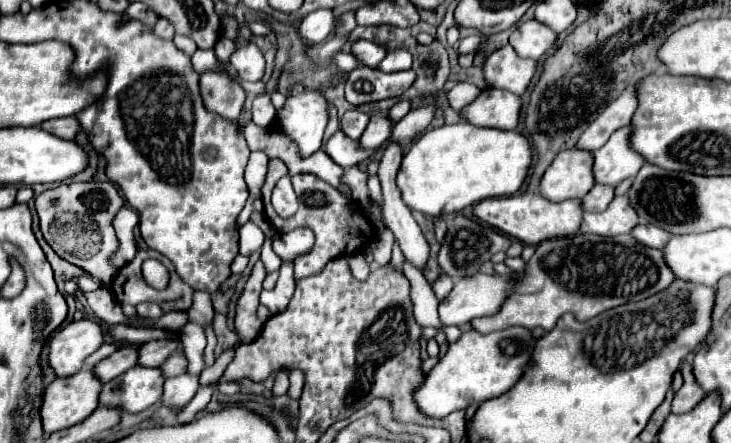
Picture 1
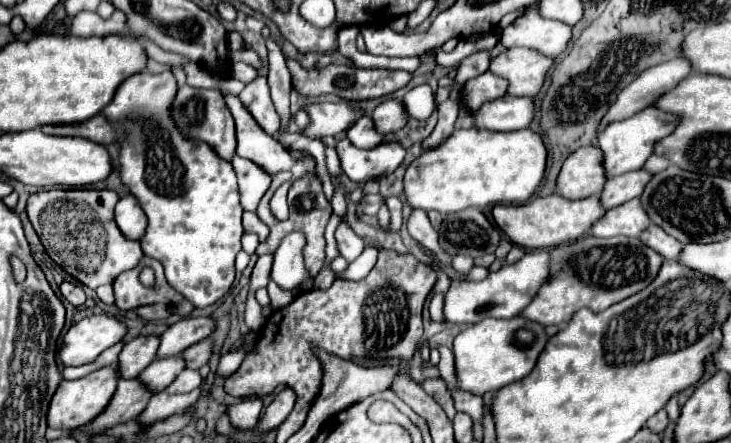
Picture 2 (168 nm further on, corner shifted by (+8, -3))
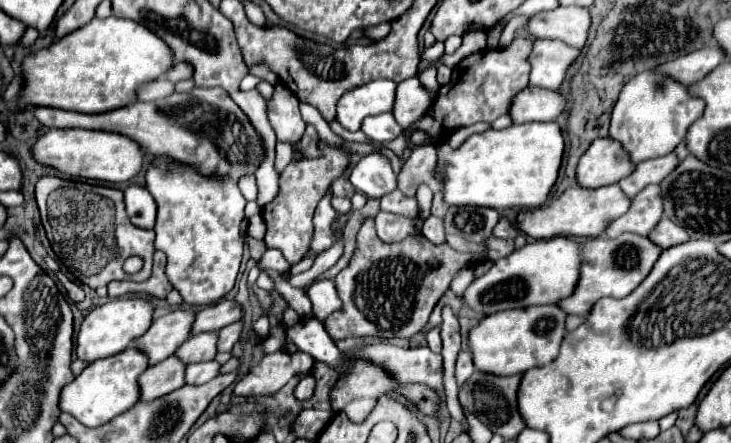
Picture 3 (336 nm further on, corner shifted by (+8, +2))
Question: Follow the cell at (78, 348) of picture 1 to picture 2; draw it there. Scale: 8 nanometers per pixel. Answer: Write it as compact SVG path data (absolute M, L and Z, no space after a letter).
M96 314L82 318L64 336L58 360L64 366L82 366L94 362L106 348L124 340L128 326L114 316Z

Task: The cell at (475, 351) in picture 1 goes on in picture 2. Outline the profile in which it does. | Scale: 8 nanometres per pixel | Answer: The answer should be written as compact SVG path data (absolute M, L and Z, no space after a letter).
M486 318L478 324L468 326L454 338L454 356L456 356L456 376L458 386L472 394L484 396L486 392L496 392L516 380L522 380L536 366L540 350L544 350L548 334L544 326L526 318Z

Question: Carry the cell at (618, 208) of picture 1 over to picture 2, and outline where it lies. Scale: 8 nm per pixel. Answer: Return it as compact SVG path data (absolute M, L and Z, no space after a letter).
M634 198L608 210L606 216L592 226L592 234L598 238L610 238L610 236L638 238L648 226L650 218L648 214L644 214L640 198Z

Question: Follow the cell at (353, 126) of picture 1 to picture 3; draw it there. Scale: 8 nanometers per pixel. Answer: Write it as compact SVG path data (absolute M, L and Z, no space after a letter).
M384 113L376 117L366 117L360 131L372 141L392 141L402 133L402 127L396 123L392 113Z

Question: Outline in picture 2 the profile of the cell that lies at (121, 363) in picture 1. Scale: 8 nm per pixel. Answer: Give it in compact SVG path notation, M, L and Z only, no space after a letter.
M158 334L138 336L130 342L126 342L122 352L120 352L120 360L118 360L122 378L140 376L140 372L156 360L158 346L160 346L160 336Z

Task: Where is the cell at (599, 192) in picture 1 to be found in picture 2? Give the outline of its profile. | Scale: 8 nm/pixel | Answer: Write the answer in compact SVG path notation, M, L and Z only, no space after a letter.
M644 168L628 172L624 176L610 178L600 194L604 208L608 208L608 210L616 208L616 206L632 200L634 196L640 196L644 192L644 186L648 184L648 178L652 178L652 172L648 172Z

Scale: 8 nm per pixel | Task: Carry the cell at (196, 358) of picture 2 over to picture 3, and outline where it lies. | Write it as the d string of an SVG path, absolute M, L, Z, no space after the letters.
M232 323L232 325L226 325L224 329L220 329L216 349L218 351L230 351L234 347L234 343L238 341L240 331L242 331L242 323Z

